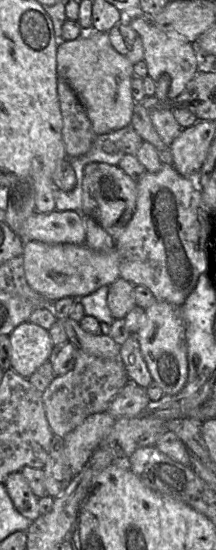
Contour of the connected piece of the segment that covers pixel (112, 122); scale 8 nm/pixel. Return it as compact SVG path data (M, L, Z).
M90 31L75 40L59 41L58 77L64 79L82 104L96 135L110 133L131 123L135 100L131 93L134 64L111 45L108 33Z

